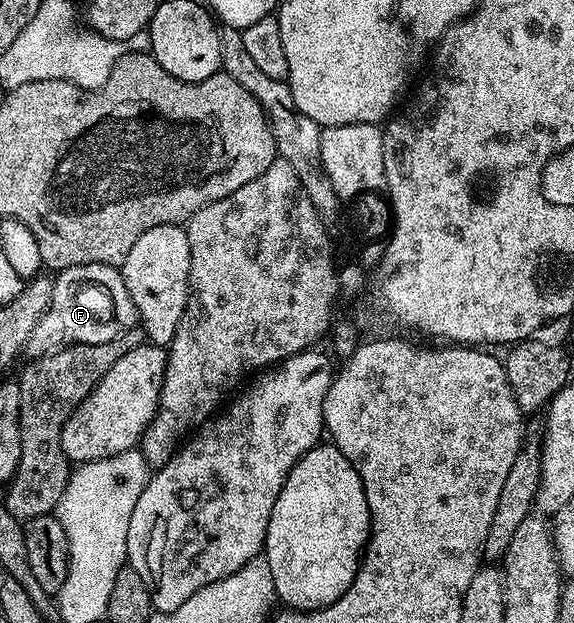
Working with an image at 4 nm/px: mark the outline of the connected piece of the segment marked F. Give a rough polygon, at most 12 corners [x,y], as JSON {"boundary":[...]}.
{"boundary":[[121,268],[53,278],[24,353],[99,345],[139,324]]}

